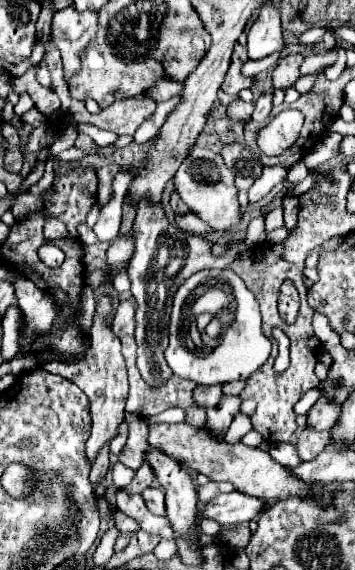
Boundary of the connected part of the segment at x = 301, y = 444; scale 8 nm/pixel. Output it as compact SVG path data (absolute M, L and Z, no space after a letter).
M304 429L302 435L298 437L298 443L296 443L296 449L298 449L298 455L300 455L300 461L310 461L314 459L320 451L324 451L326 443L328 443L328 431L312 431L312 429Z

